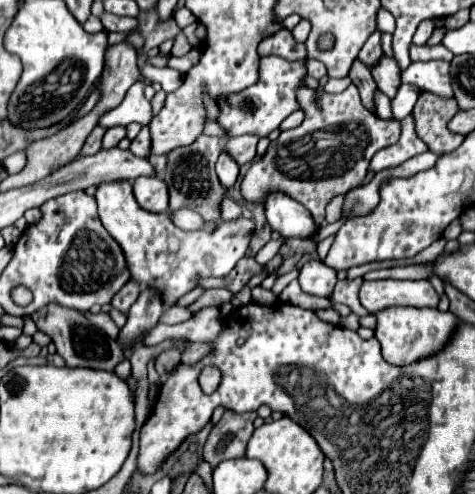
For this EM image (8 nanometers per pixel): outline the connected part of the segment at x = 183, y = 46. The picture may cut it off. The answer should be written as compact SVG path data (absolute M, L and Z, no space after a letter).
M179 31L177 37L175 37L175 41L173 41L171 55L173 55L173 57L181 57L181 55L185 55L185 53L189 53L189 51L191 51L191 45L189 45L189 41L185 39L185 35Z

